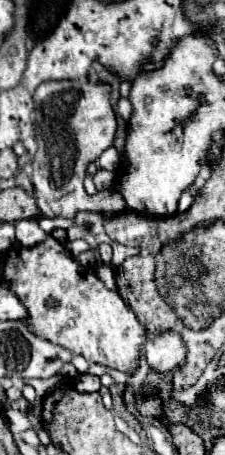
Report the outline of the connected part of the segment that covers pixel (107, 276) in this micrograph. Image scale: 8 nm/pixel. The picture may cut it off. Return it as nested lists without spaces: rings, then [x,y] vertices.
[[[104,263],[96,265],[96,275],[104,281],[104,285],[108,285],[108,289],[116,289],[116,283],[114,283],[114,271],[112,271],[108,265],[104,265]]]

